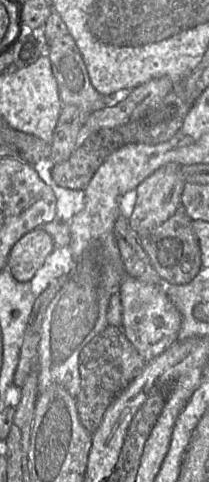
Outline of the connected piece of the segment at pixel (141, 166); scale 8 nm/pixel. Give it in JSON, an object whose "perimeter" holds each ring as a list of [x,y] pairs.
{"perimeter":[[[177,131],[168,141],[159,144],[131,143],[115,150],[105,159],[85,188],[86,199],[83,210],[67,223],[53,220],[42,226],[52,237],[55,248],[70,247],[73,258],[73,268],[70,273],[65,276],[65,284],[49,303],[43,317],[36,366],[38,393],[44,392],[51,385],[56,384],[64,387],[73,398],[77,398],[79,395],[81,391],[79,372],[80,355],[85,346],[108,324],[107,311],[110,298],[119,292],[120,285],[127,276],[114,234],[115,222],[118,217],[121,216],[119,199],[128,191],[136,189],[158,168],[165,164],[172,163],[172,158],[175,158],[176,155],[174,147],[181,141],[181,135],[179,134]]]}

